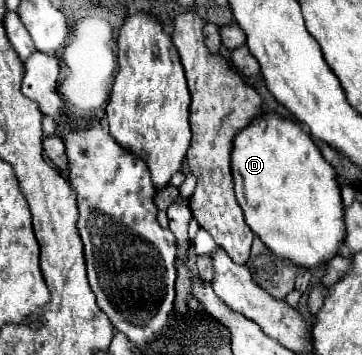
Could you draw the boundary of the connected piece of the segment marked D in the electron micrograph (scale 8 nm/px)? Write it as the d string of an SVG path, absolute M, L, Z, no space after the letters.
M272 112L262 114L242 128L232 142L232 176L236 200L244 210L246 224L276 256L304 268L314 268L338 254L338 246L344 240L344 208L336 172L298 122Z

